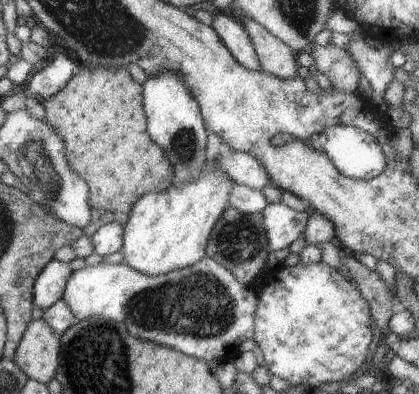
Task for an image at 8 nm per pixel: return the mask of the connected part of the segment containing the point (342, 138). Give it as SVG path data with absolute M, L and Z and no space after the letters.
M344 125L328 127L321 134L314 135L310 142L312 147L324 150L332 159L333 165L344 176L369 181L382 174L386 168L386 157L380 144L370 133L356 127Z

